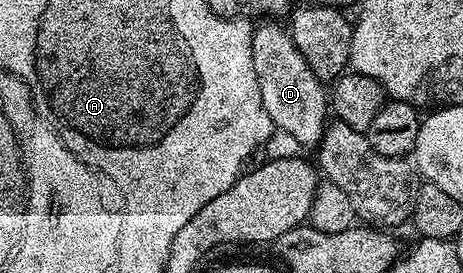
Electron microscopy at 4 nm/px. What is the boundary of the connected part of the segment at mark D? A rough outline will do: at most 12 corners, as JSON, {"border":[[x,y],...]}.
{"border":[[257,24],[263,108],[313,148],[330,117],[325,86],[285,28]]}

